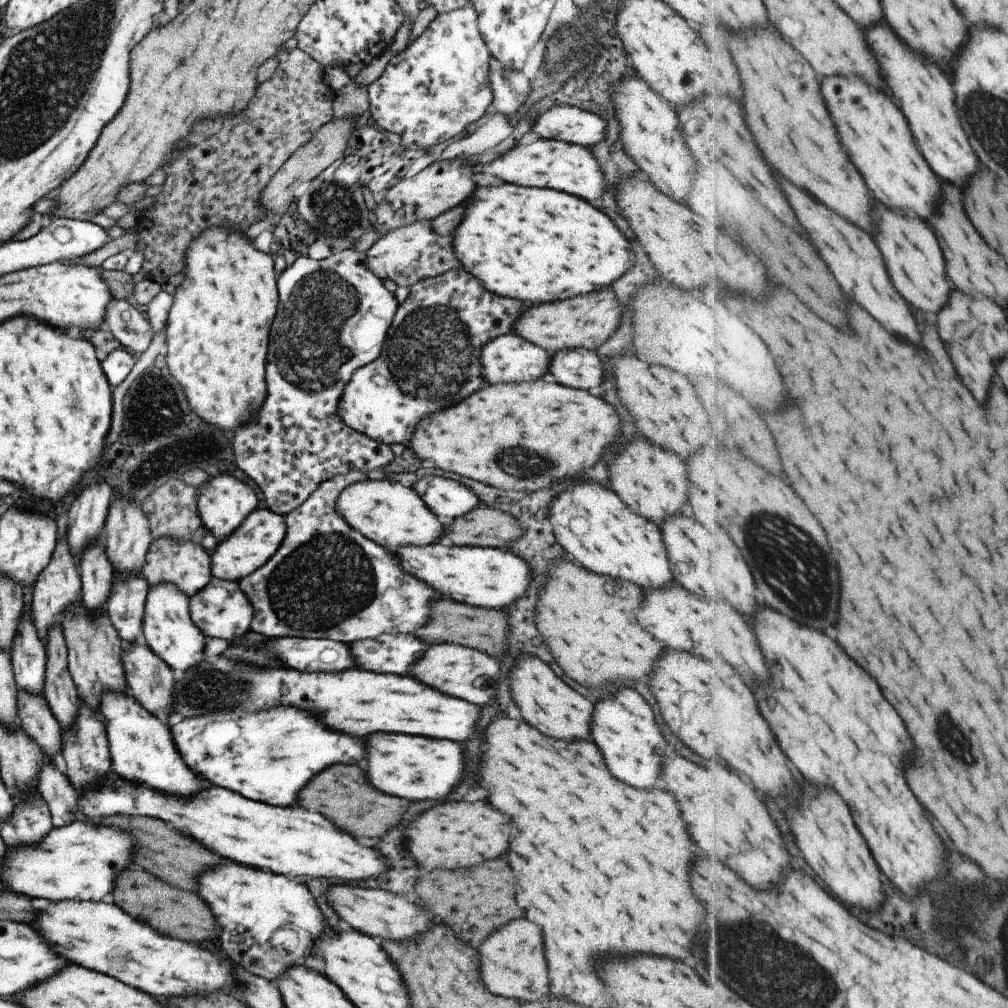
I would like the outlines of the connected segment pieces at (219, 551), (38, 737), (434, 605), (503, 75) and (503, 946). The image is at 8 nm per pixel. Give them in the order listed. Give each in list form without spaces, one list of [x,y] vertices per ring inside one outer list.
[[[256,509],[245,518],[244,522],[228,538],[217,542],[213,554],[210,555],[210,572],[213,577],[225,581],[239,582],[250,573],[264,566],[282,541],[286,538],[285,517],[274,514],[270,509]]]
[[[19,688],[16,694],[21,728],[40,746],[47,758],[54,761],[62,750],[62,728],[54,718],[44,694]]]
[[[439,597],[438,600],[430,602],[430,620],[426,622],[426,626],[422,626],[410,634],[421,638],[422,642],[426,642],[426,644],[454,643],[473,648],[491,657],[498,657],[504,654],[503,650],[508,648],[508,638],[506,638],[508,630],[510,630],[508,614],[502,609],[478,608]]]
[[[493,59],[488,76],[493,94],[492,111],[514,117],[532,90],[529,79],[520,70],[504,70]]]
[[[524,918],[508,922],[506,926],[498,926],[476,949],[481,957],[482,982],[492,994],[516,1000],[538,1000],[548,994],[548,968],[540,926]]]

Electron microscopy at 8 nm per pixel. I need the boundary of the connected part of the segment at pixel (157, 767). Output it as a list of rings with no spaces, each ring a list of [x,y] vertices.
[[[104,692],[100,696],[98,715],[106,727],[106,734],[113,758],[113,772],[126,782],[138,782],[160,794],[190,798],[192,794],[202,792],[198,776],[184,764],[167,724],[160,721],[154,714],[150,714],[136,698],[122,692]]]

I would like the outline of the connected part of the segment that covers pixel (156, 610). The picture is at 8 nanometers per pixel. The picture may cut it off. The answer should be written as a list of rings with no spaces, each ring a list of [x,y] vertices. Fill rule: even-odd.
[[[162,582],[156,586],[149,586],[142,622],[144,622],[142,640],[173,670],[186,670],[198,666],[204,660],[204,644],[208,638],[192,622],[189,597],[184,592],[180,592],[174,584]]]

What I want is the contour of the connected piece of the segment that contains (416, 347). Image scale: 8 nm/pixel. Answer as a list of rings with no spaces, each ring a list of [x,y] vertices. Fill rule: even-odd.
[[[464,269],[448,270],[448,272],[445,272],[441,276],[422,279],[420,282],[413,284],[410,286],[410,293],[406,300],[402,302],[402,304],[399,304],[394,320],[392,321],[392,326],[388,327],[386,338],[384,338],[384,342],[382,343],[380,356],[378,356],[372,364],[366,364],[364,368],[357,368],[353,372],[350,380],[348,380],[346,386],[344,386],[341,398],[338,399],[336,407],[338,416],[342,417],[342,422],[344,422],[346,426],[365,434],[368,438],[372,438],[372,440],[386,445],[396,444],[396,442],[398,442],[398,444],[404,444],[405,447],[409,447],[407,441],[410,439],[416,424],[418,424],[418,420],[426,418],[428,414],[434,414],[434,412],[440,410],[440,408],[446,408],[446,406],[450,406],[450,404],[456,404],[456,402],[460,402],[460,400],[464,400],[468,394],[472,394],[474,390],[480,390],[482,386],[486,386],[486,380],[484,380],[482,374],[480,374],[481,347],[485,346],[486,342],[492,340],[492,338],[512,333],[514,324],[517,324],[518,316],[524,314],[530,306],[530,302],[514,300],[488,292],[472,274],[468,274]]]

